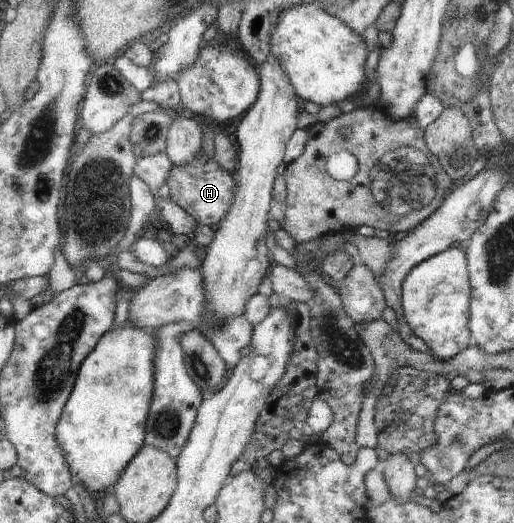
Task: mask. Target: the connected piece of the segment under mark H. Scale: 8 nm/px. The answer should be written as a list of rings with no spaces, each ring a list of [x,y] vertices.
[[[202,151],[199,157],[187,166],[174,166],[166,183],[167,196],[183,208],[198,224],[220,225],[231,210],[237,194],[232,174],[219,162],[208,159]]]

